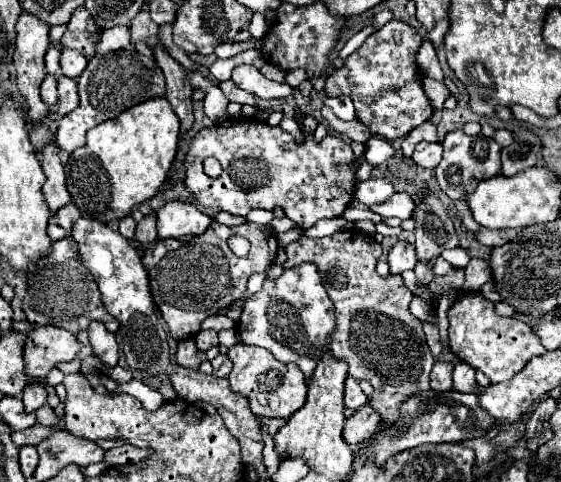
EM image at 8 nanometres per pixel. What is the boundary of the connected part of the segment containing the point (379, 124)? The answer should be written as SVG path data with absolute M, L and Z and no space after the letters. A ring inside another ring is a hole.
M389 21L367 37L367 41L351 53L341 69L335 69L325 81L325 95L349 95L355 103L357 119L363 125L373 125L373 135L393 141L405 137L433 115L433 107L419 83L419 67L415 53L423 37L403 21Z

